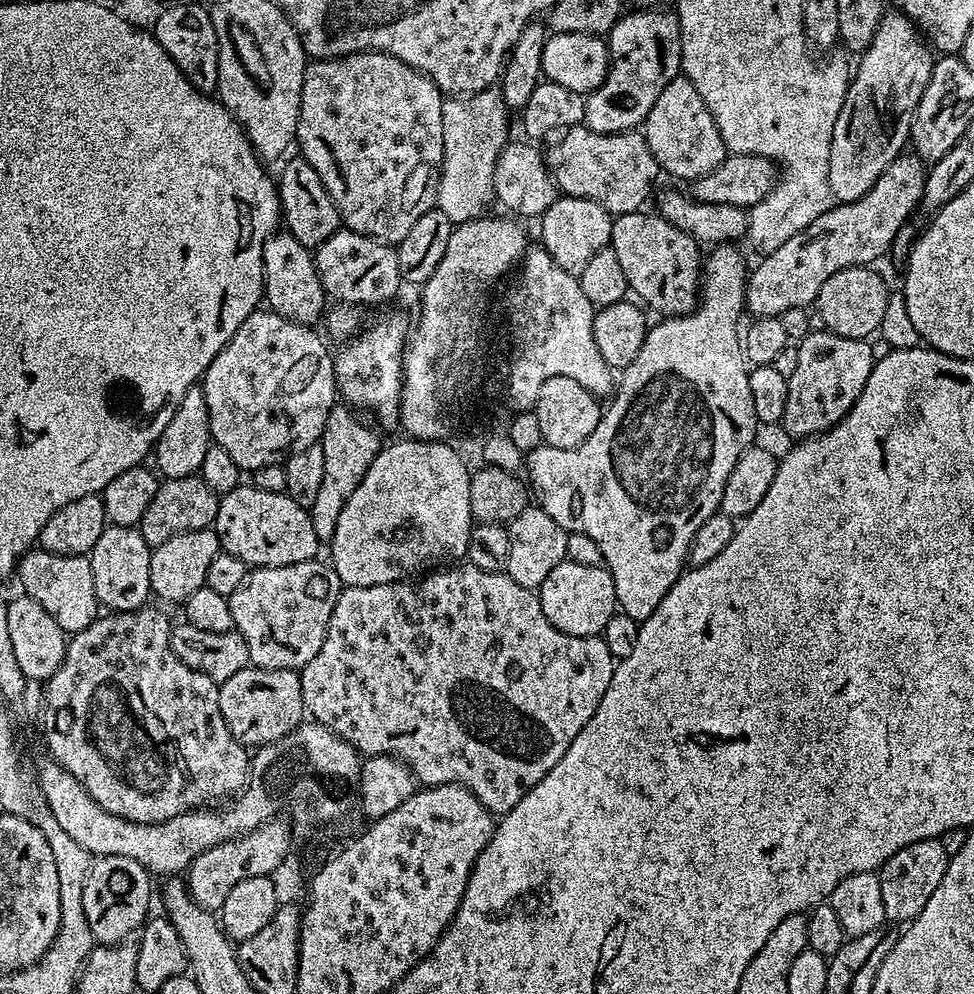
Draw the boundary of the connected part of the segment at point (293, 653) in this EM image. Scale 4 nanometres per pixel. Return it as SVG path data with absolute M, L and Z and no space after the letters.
M317 558L277 568L253 567L244 579L244 584L228 597L233 629L242 634L248 647L249 661L255 667L299 670L306 666L306 662L310 662L310 658L314 658L314 654L318 654L318 650L322 650L322 642L330 626L330 614L334 614L334 602L338 602L342 591L340 579L331 563L324 561L323 564L322 560Z

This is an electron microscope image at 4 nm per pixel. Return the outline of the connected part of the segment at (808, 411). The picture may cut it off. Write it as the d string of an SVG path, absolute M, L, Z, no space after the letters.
M827 330L809 331L798 344L798 367L788 378L786 410L782 428L793 437L793 441L807 440L829 430L852 409L858 394L870 378L874 363L871 343L865 340L851 340L839 337Z

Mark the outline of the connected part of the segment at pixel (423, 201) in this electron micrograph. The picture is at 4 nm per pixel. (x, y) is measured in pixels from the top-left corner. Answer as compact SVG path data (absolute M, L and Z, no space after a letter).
M355 52L333 60L312 60L305 67L295 143L298 148L300 144L299 155L306 162L310 162L310 166L314 166L314 170L318 170L318 178L322 178L322 186L326 186L334 206L338 206L343 227L348 228L351 232L372 236L384 244L395 246L402 242L402 238L406 238L410 226L414 226L414 222L418 222L418 218L422 218L422 214L431 212L437 207L436 191L440 188L440 169L444 167L444 139L442 138L444 102L445 97L439 86L428 76L422 75L417 68L410 67L397 56L391 56L385 52Z

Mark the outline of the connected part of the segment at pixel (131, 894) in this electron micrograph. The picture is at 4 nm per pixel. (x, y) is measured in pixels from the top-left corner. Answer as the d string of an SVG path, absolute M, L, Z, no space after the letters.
M102 856L92 861L86 886L82 890L82 907L86 910L86 922L90 922L93 941L97 945L120 944L139 933L144 921L149 919L148 907L152 904L152 880L147 868L134 858Z

